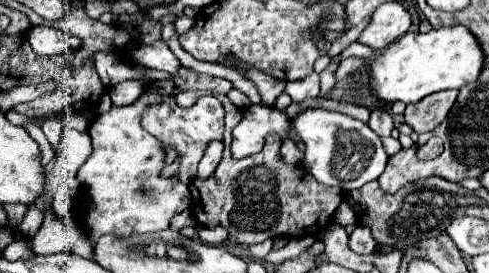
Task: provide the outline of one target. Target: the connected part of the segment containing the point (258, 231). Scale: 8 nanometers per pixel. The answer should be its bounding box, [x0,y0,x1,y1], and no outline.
[189,94,343,246]

